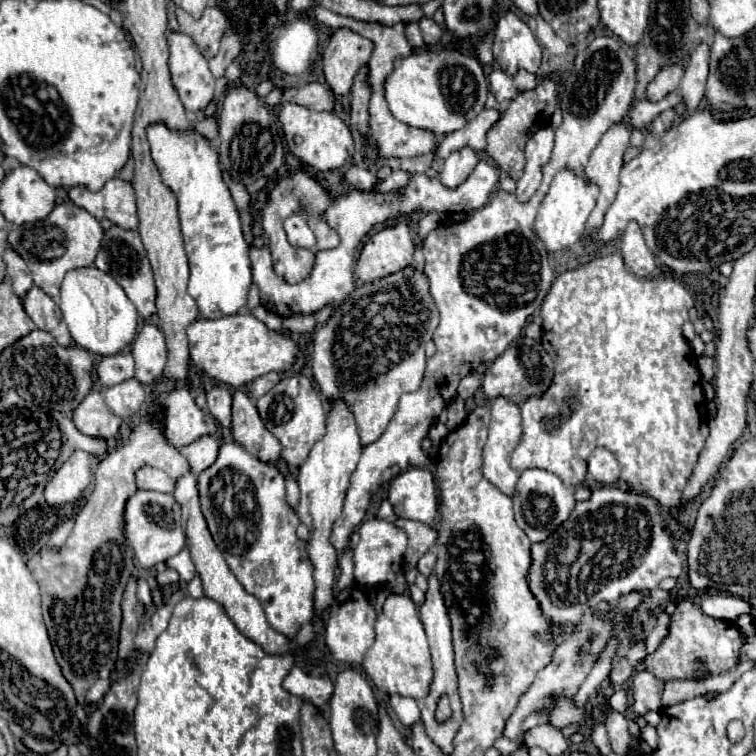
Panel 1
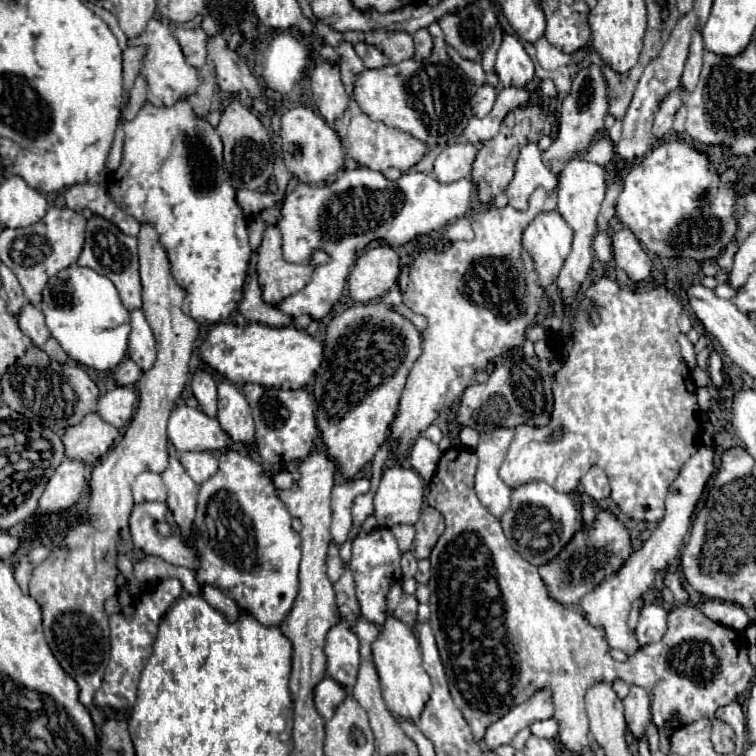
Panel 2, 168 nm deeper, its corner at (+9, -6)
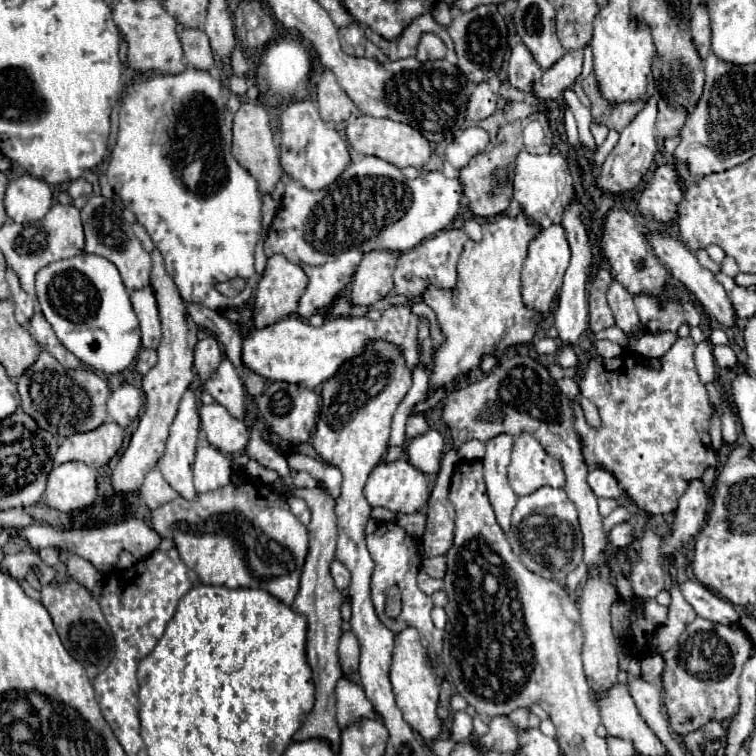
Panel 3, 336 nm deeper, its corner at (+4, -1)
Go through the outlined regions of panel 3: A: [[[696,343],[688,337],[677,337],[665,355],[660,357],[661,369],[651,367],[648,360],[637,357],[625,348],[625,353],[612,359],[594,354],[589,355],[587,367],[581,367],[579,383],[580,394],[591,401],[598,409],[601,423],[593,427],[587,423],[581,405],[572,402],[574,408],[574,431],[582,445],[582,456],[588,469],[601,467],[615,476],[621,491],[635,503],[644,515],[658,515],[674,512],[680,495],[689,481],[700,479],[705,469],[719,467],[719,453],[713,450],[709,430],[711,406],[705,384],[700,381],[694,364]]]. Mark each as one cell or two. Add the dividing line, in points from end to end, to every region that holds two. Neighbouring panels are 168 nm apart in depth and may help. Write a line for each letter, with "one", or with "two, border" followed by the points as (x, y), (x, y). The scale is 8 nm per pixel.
A: one

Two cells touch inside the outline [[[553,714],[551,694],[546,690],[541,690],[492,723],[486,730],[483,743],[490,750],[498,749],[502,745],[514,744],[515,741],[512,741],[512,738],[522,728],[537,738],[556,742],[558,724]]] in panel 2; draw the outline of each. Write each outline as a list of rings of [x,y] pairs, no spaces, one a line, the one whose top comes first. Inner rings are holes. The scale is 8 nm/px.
[[[541,690],[492,723],[486,730],[483,743],[490,750],[498,749],[502,745],[514,744],[515,741],[512,741],[512,738],[522,728],[526,731],[533,722],[549,720],[553,714],[551,694],[546,690]]]
[[[554,717],[546,721],[533,722],[533,725],[529,726],[528,732],[537,738],[545,738],[546,740],[556,742],[558,724]]]

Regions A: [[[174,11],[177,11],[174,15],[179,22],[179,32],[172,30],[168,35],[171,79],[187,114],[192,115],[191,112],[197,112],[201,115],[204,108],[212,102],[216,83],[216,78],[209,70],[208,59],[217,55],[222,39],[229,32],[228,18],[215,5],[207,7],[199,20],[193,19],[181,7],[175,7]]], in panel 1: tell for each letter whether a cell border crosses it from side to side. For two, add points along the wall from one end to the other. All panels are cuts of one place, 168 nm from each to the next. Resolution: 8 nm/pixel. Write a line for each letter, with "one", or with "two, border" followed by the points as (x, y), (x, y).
A: two, border (179, 32), (186, 33), (207, 59)

